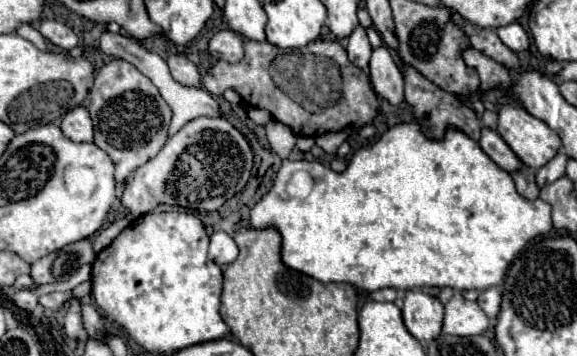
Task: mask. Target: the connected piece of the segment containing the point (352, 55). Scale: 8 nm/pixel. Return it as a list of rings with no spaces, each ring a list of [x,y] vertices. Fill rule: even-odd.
[[[359,25],[351,35],[349,35],[349,43],[347,43],[347,55],[349,61],[361,69],[367,69],[369,65],[369,57],[371,57],[371,45],[369,39],[365,35],[365,29]]]

